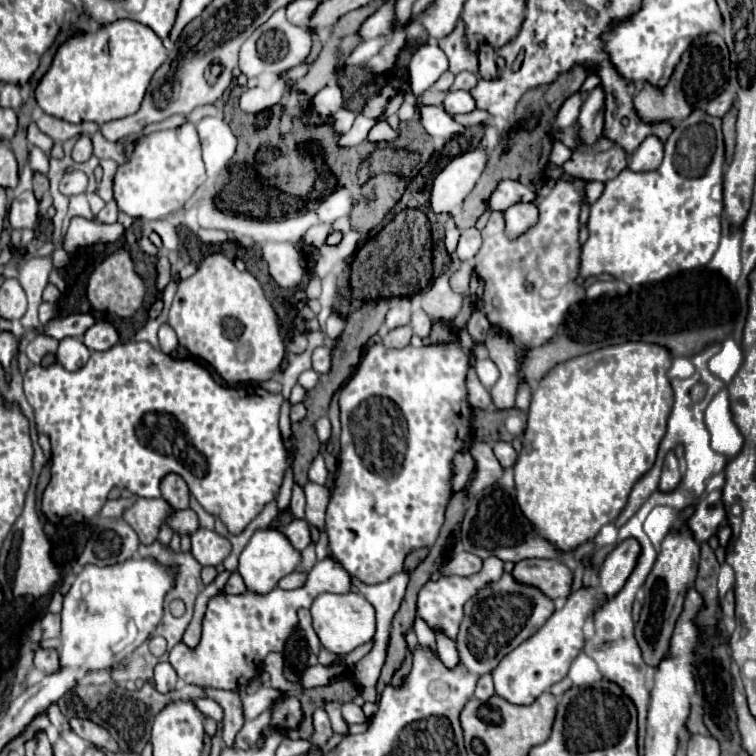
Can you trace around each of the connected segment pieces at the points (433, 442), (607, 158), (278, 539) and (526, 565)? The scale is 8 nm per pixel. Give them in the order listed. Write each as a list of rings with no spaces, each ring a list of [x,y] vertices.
[[[376,342],[366,348],[356,372],[340,390],[340,462],[330,502],[326,532],[340,564],[364,584],[380,584],[404,568],[404,558],[416,548],[430,548],[438,538],[448,498],[452,494],[452,458],[472,436],[472,406],[466,392],[470,354],[456,342],[386,348]]]
[[[618,146],[610,148],[610,150],[574,150],[572,158],[562,166],[562,170],[574,178],[580,180],[598,180],[598,182],[608,182],[612,178],[616,178],[624,168],[626,168],[628,160],[624,150],[620,150]]]
[[[260,528],[252,534],[248,546],[242,550],[240,554],[240,566],[238,572],[242,574],[246,586],[250,592],[256,594],[266,594],[268,590],[276,588],[278,580],[290,572],[296,570],[296,566],[300,564],[302,554],[290,544],[290,540],[276,528]]]
[[[530,558],[516,562],[512,576],[518,584],[534,588],[538,586],[550,600],[556,600],[558,596],[568,596],[572,586],[572,572],[558,560]]]

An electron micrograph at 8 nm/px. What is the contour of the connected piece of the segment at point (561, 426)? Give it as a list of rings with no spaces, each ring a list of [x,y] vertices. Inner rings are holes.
[[[624,342],[622,344],[606,346],[604,350],[594,350],[592,354],[582,354],[576,358],[570,358],[566,362],[556,364],[536,386],[532,392],[532,402],[528,410],[528,426],[522,438],[522,450],[518,454],[518,460],[514,464],[514,482],[516,482],[516,502],[522,510],[522,514],[530,520],[534,526],[534,532],[548,540],[556,550],[560,552],[572,552],[580,544],[592,540],[604,524],[610,524],[618,518],[618,514],[624,510],[628,494],[632,486],[652,468],[658,452],[658,444],[666,434],[666,420],[672,410],[672,386],[668,380],[668,368],[672,364],[672,358],[668,350],[662,346],[652,346],[646,342]]]

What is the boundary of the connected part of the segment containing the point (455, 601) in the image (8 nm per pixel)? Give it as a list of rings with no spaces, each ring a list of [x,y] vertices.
[[[486,558],[484,566],[478,574],[472,576],[442,576],[438,580],[428,580],[422,590],[418,592],[418,604],[416,604],[416,616],[420,616],[430,630],[442,632],[444,636],[456,640],[458,628],[464,616],[464,604],[476,596],[488,582],[496,582],[502,576],[502,562],[498,558]]]

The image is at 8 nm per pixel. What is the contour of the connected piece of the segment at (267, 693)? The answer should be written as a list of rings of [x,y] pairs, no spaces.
[[[268,684],[260,686],[254,694],[248,694],[244,690],[240,690],[240,698],[242,698],[242,710],[244,710],[244,716],[246,720],[254,720],[256,716],[260,716],[270,704],[272,700],[280,696],[282,693],[274,688],[270,688]]]

